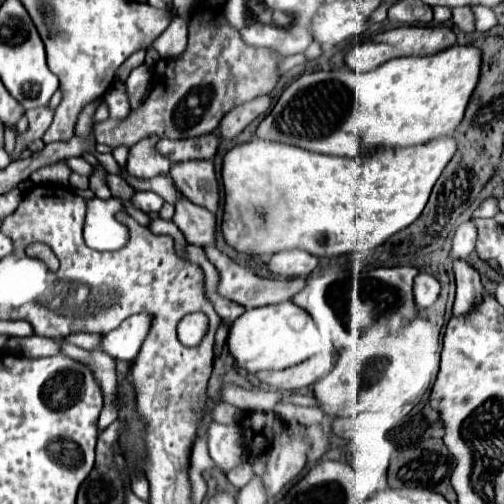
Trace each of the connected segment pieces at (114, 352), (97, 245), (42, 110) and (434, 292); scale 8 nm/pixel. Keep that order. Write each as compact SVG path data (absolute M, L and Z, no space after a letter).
M144 313L132 315L114 331L100 335L100 347L116 361L132 361L140 351L140 345L148 333L148 327L150 327L148 315Z
M98 197L88 201L84 239L86 245L98 251L119 250L126 244L129 232L126 226L115 219L116 213L126 211L140 225L148 225L150 217L136 209L128 199L110 197L110 201L102 201Z
M38 107L38 109L26 111L26 117L28 117L30 125L28 125L28 131L16 135L16 147L14 147L12 155L10 155L10 161L18 161L20 155L28 149L28 143L32 143L36 139L42 139L44 131L52 123L52 115L54 113L50 111L50 107Z
M420 273L414 279L414 303L418 305L420 311L430 307L438 299L438 293L440 293L440 283L432 275Z

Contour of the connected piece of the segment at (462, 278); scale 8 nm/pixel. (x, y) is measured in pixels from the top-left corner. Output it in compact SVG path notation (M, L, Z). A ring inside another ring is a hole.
M454 261L454 275L456 275L456 301L454 301L454 315L466 315L478 301L482 301L484 287L480 283L480 275L472 269L466 261Z

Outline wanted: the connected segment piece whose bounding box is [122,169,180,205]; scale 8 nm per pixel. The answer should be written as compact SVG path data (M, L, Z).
M122 169L122 175L126 177L126 181L136 189L136 191L140 191L140 189L152 189L154 193L158 193L160 197L164 197L170 205L176 205L178 201L180 201L180 191L176 189L176 185L174 185L174 179L170 177L170 175L158 175L158 177L152 177L152 179L148 179L148 181L136 181L136 179L132 179L124 169Z

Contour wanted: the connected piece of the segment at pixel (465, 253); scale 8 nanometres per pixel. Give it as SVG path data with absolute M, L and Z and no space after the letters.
M466 221L454 233L452 249L450 249L452 259L468 259L470 253L474 251L474 243L476 243L476 229L472 221Z

